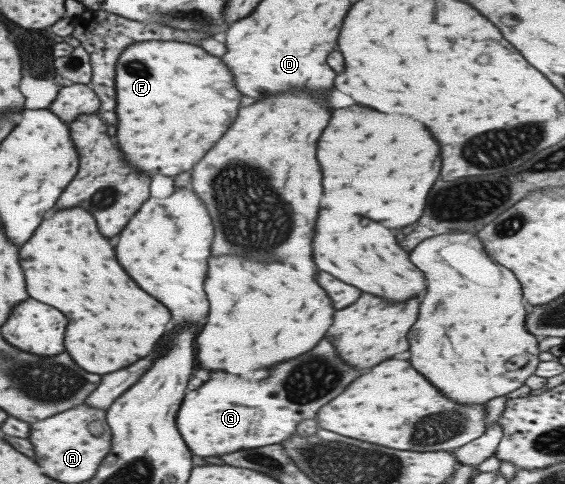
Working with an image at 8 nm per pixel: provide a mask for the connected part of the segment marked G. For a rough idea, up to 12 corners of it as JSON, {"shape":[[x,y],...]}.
{"shape":[[322,338],[262,380],[208,372],[176,428],[194,456],[279,444],[360,372]]}

